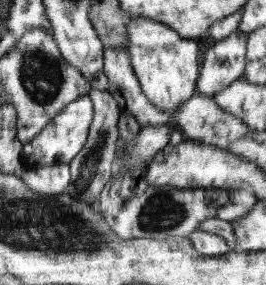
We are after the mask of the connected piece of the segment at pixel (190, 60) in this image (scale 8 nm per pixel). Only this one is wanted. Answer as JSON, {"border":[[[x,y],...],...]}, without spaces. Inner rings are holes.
{"border":[[[131,19],[127,25],[133,70],[150,103],[175,118],[178,108],[197,94],[199,50],[194,39],[181,38],[175,31],[153,19]]]}

